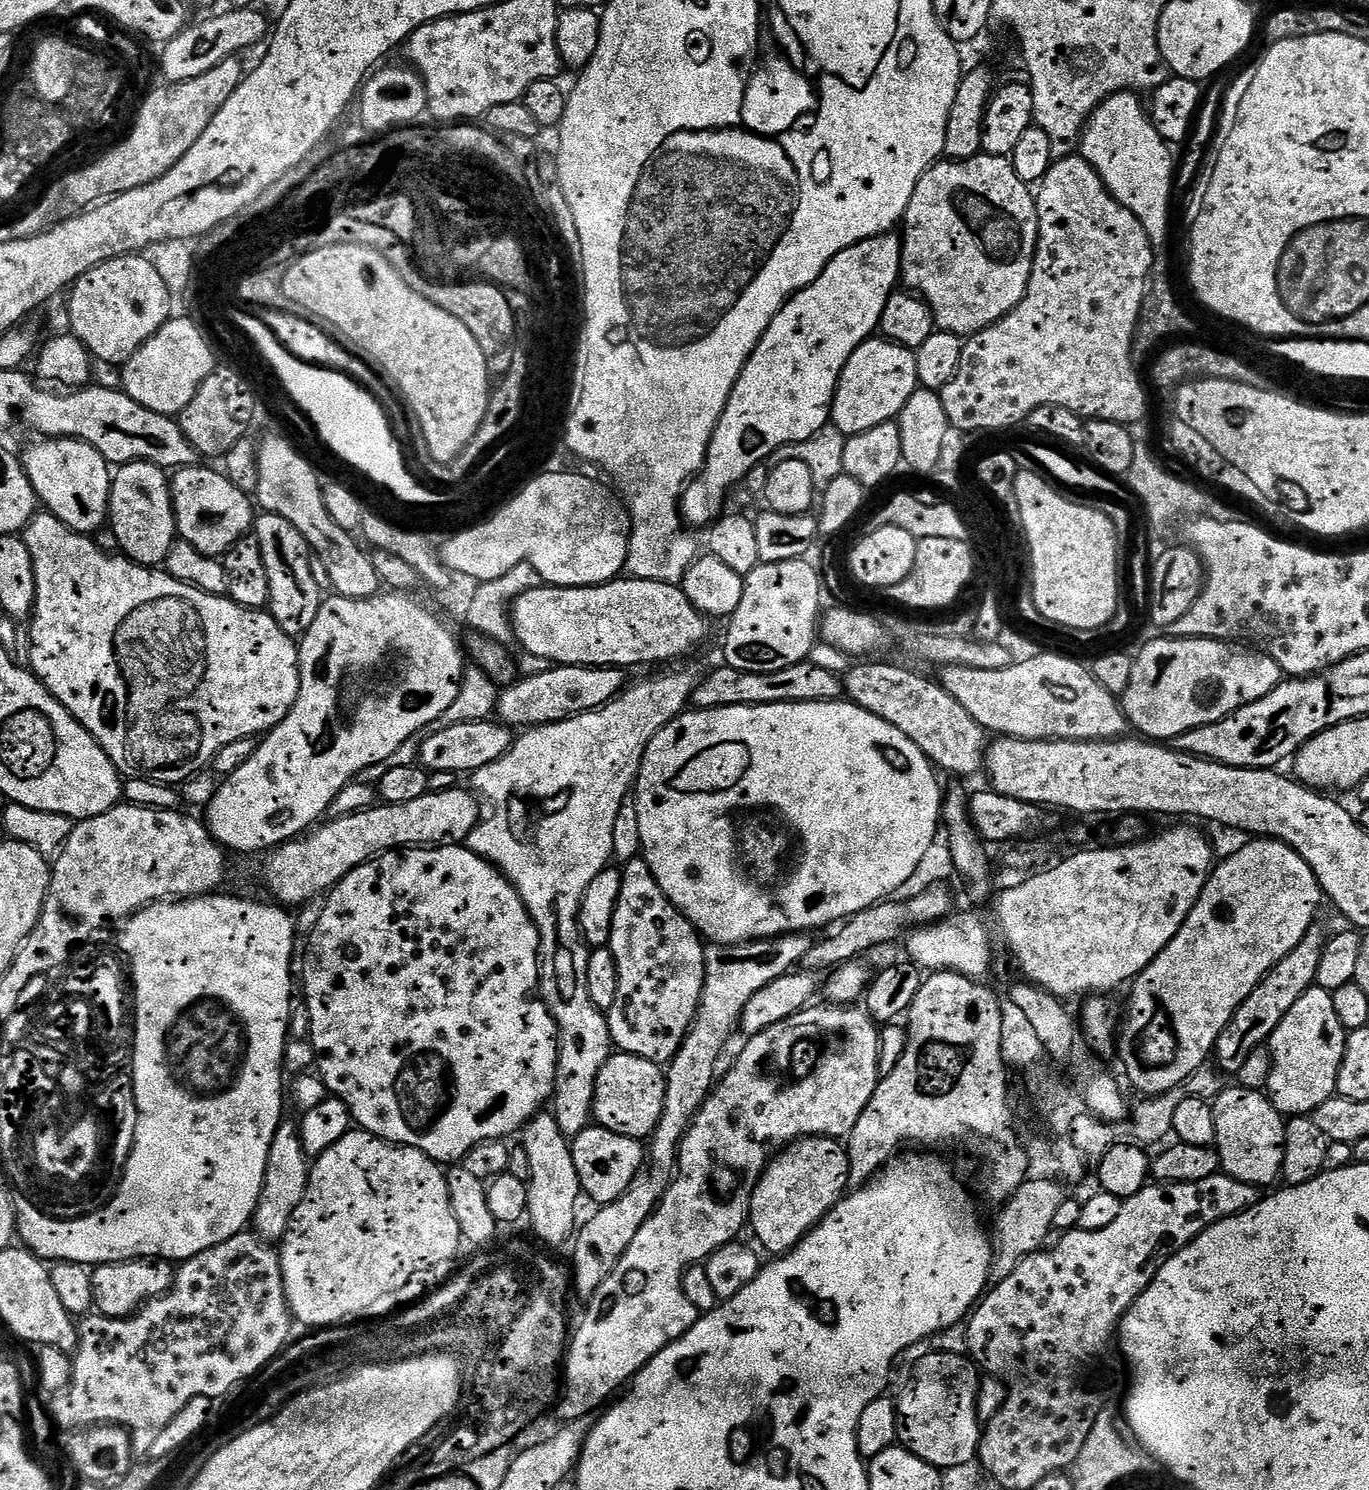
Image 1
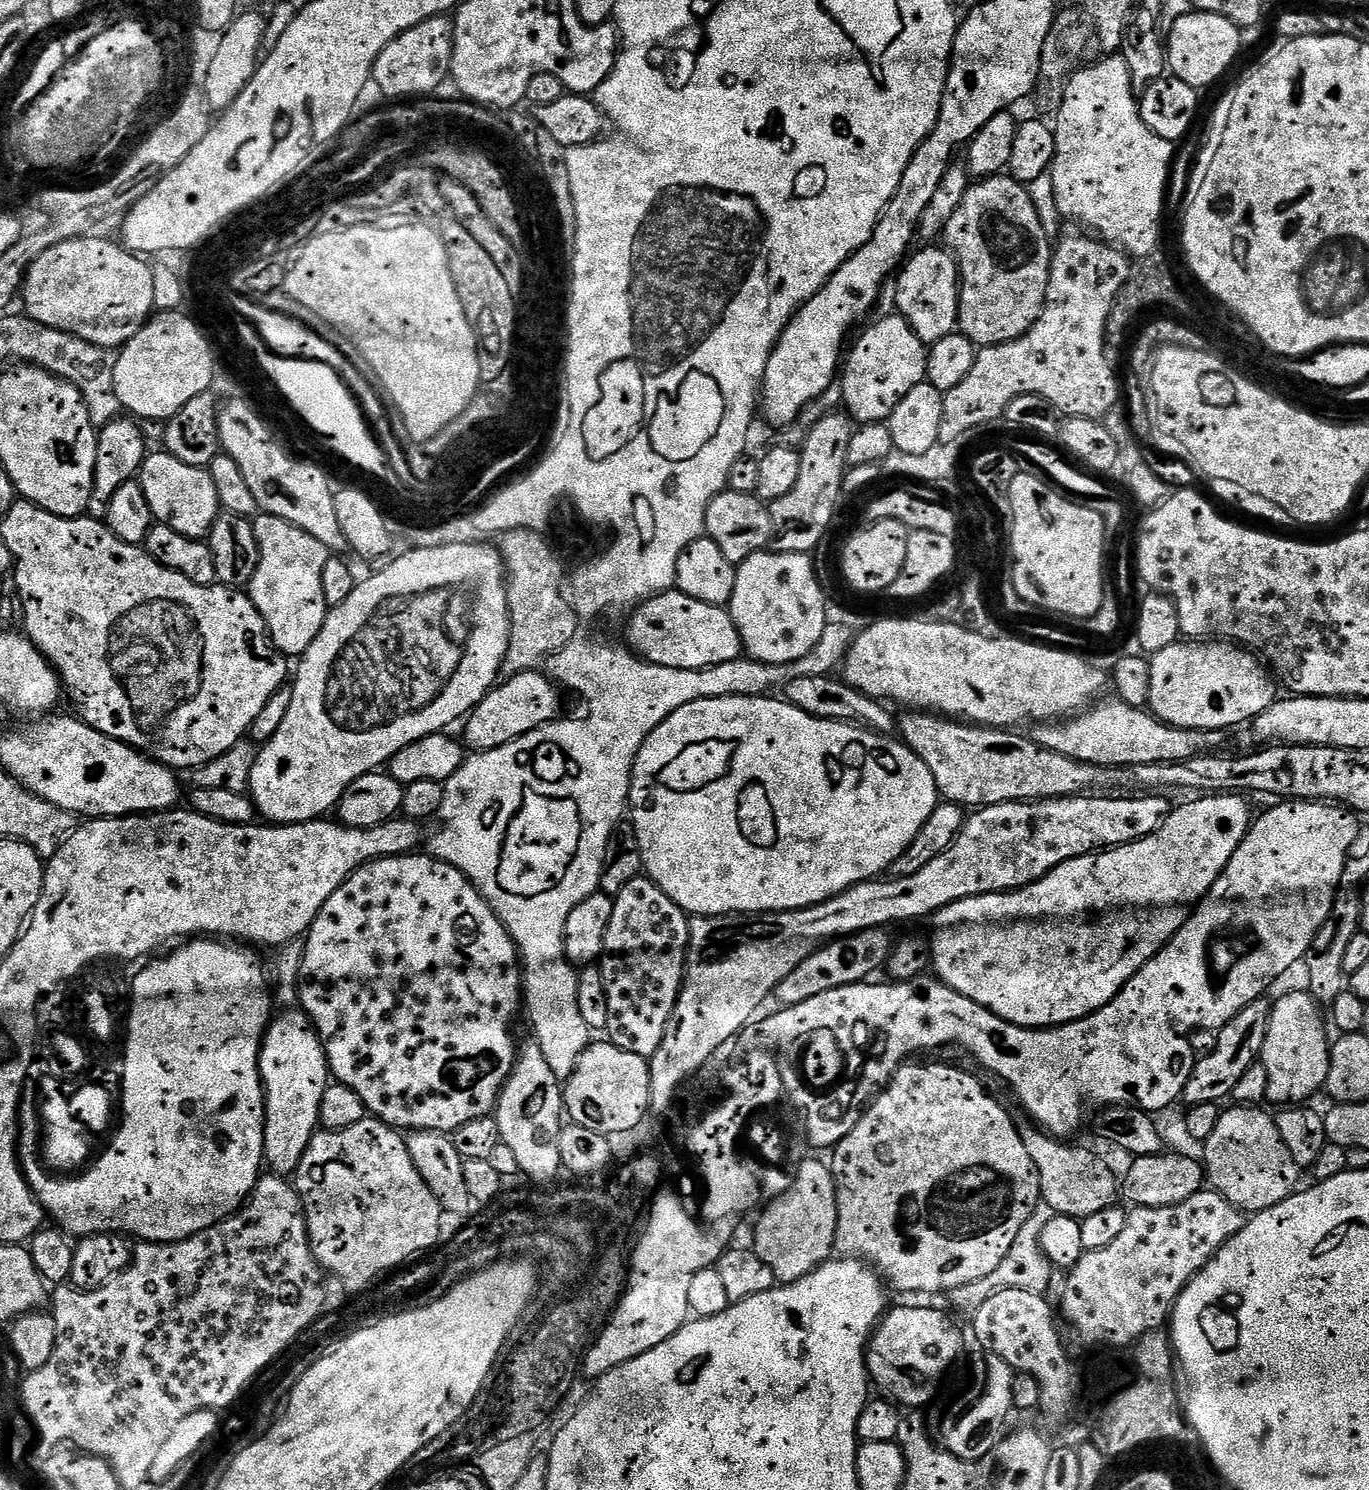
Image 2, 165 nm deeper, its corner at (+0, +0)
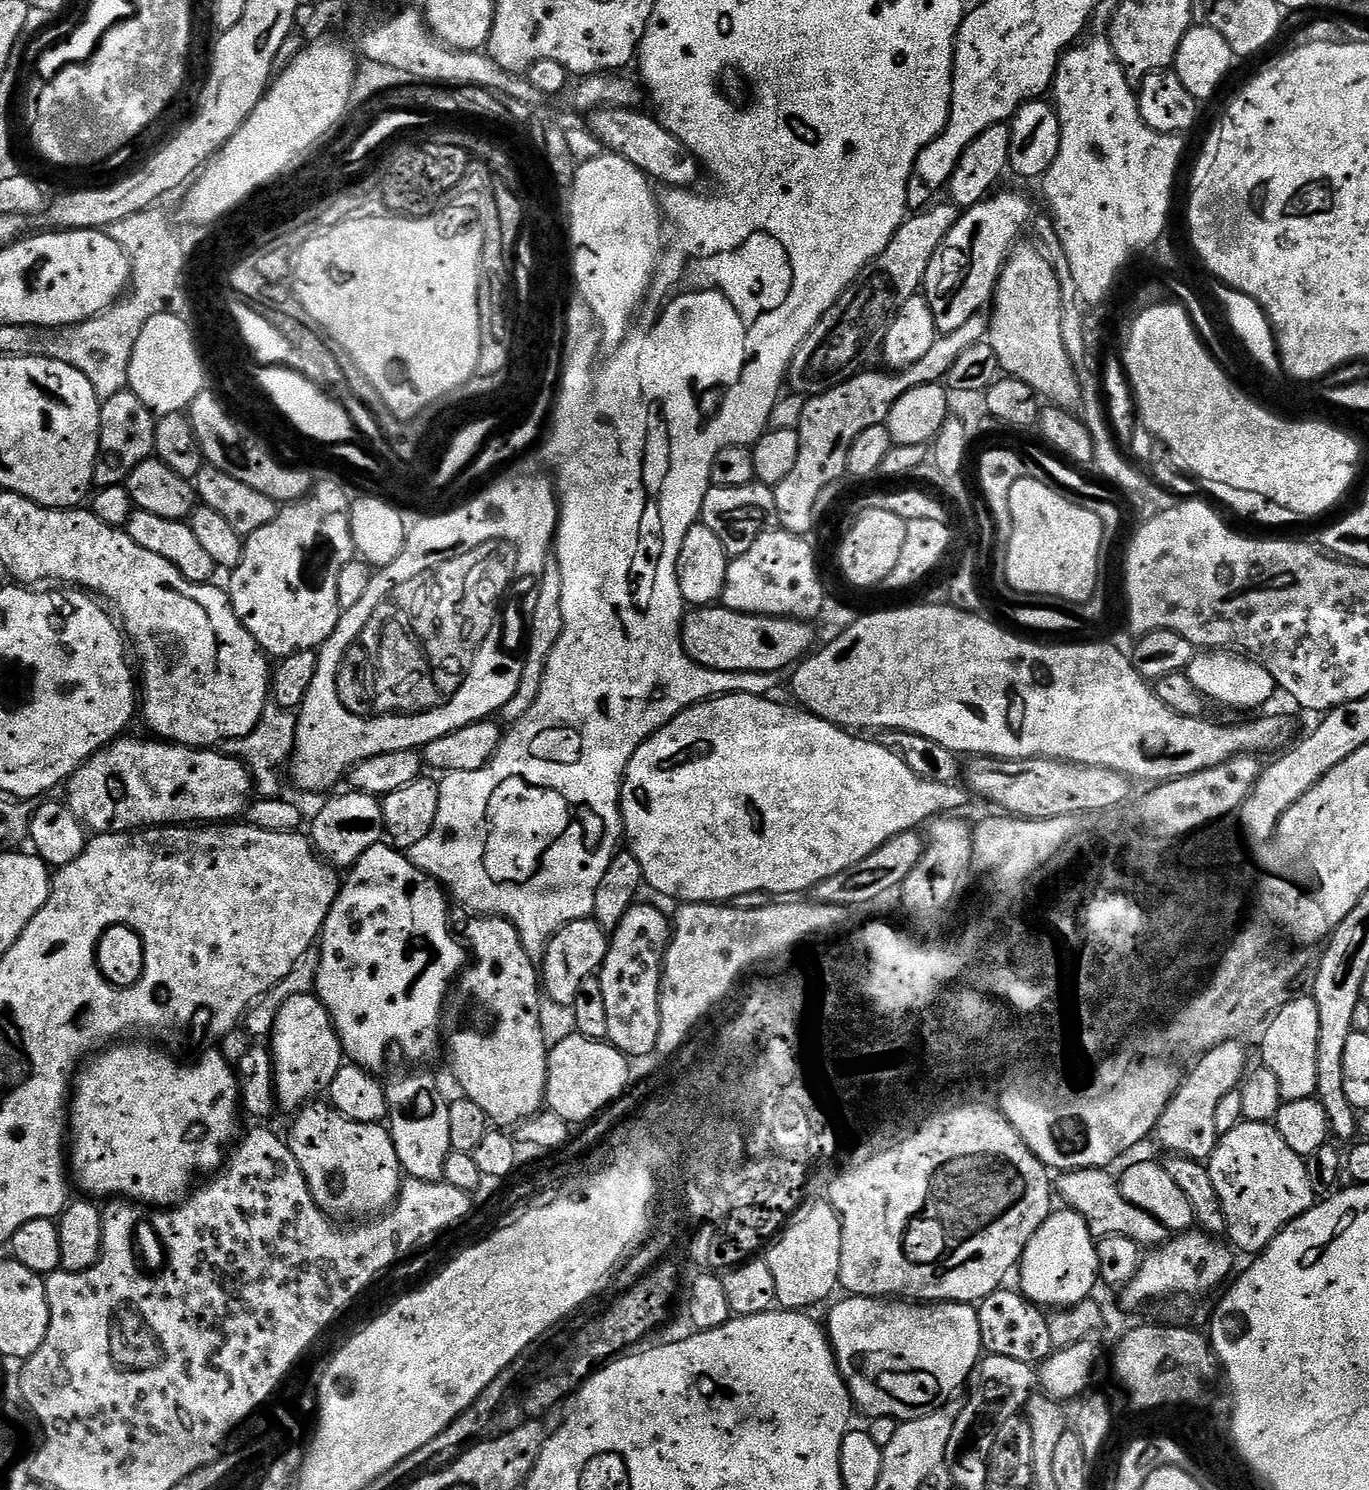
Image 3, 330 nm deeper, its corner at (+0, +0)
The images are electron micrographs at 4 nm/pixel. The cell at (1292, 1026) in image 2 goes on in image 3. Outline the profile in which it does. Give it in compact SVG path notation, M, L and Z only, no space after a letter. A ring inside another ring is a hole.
M1311 995L1299 996L1294 1002L1282 1006L1267 1021L1264 1041L1260 1044L1263 1067L1278 1077L1278 1087L1286 1100L1311 1100L1317 1095L1318 1086L1318 1006Z

